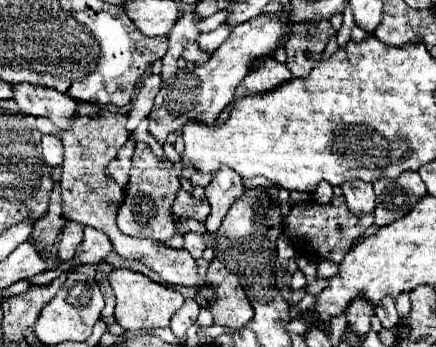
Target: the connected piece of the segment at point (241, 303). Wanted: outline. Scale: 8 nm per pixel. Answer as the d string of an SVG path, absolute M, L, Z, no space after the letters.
M220 270L218 276L208 276L208 278L210 284L214 284L212 288L216 290L218 296L216 302L208 304L214 322L240 330L246 322L252 320L252 304L248 302L238 276L230 274L228 270Z

